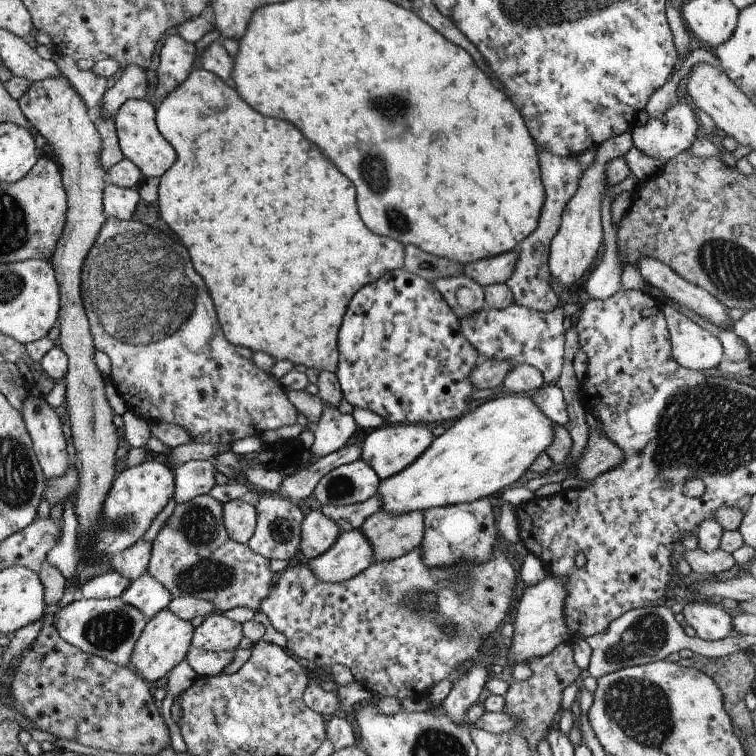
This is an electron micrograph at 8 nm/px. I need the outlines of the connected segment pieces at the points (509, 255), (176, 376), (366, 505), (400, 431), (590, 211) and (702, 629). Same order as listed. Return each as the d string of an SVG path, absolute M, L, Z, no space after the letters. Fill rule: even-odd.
M511 250L488 259L463 264L463 275L473 279L483 288L504 283L513 270L516 254L517 250Z
M106 217L82 264L80 297L88 320L93 346L109 357L111 367L108 374L109 381L113 384L116 393L123 399L126 411L131 412L133 416L146 422L169 423L181 427L188 432L191 442L197 444L227 444L229 446L235 440L241 440L245 436L258 437L265 430L275 430L281 426L295 424L298 413L285 397L285 390L278 381L269 372L259 370L252 363L252 350L247 347L238 347L225 340L217 322L213 303L207 294L207 288L205 288L203 280L199 278L199 274L193 270L187 250L177 240L171 240L167 234L133 219L122 221L118 218Z
M373 494L362 503L355 503L352 505L333 506L323 505L318 507L323 516L330 518L338 527L340 531L359 530L363 521L370 517L375 511L380 510L380 502Z
M421 424L385 425L360 436L360 459L383 480L409 466L433 440L430 427Z
M623 133L595 147L593 161L579 175L575 192L566 202L560 223L548 248L548 269L552 278L563 286L582 284L602 242L602 226L599 220L599 205L606 188L605 166L614 158L622 157L632 147L630 133Z
M691 601L682 606L679 616L683 624L693 628L700 639L716 641L733 634L730 616L721 605Z

